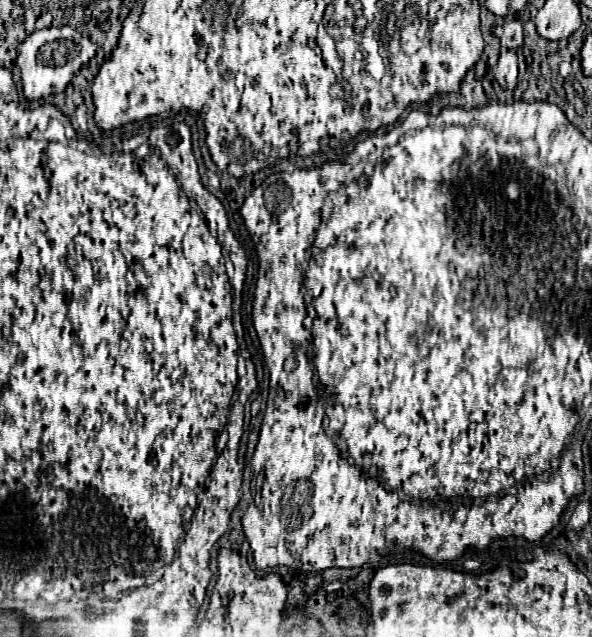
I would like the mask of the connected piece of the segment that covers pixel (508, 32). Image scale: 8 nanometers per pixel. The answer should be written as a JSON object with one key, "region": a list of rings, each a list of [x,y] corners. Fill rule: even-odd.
{"region":[[[517,18],[505,22],[502,31],[500,43],[503,44],[505,48],[517,50],[519,46],[523,46],[523,24],[519,22]]]}

